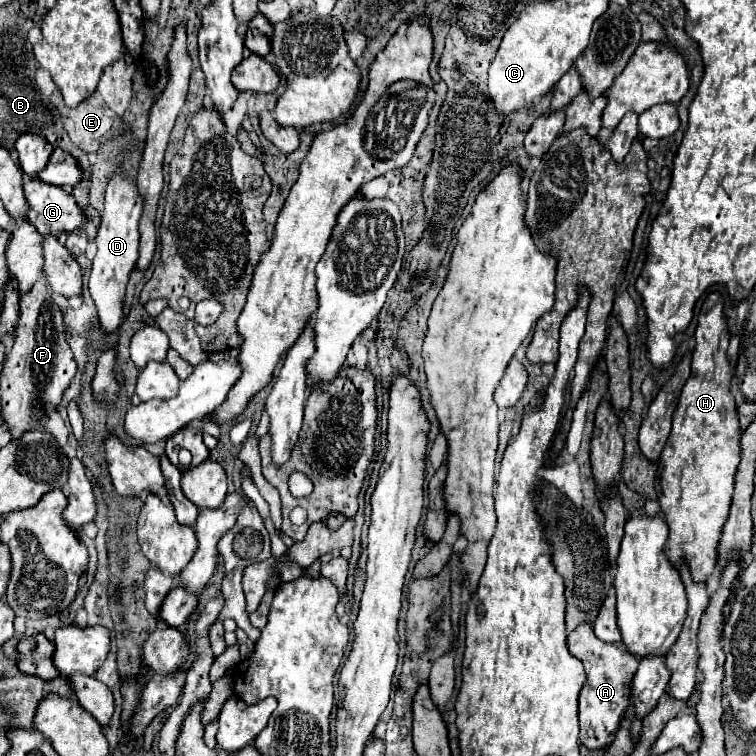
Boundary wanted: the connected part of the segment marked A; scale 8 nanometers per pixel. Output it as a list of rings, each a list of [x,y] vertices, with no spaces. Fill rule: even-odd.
[[[611,593],[599,611],[595,627],[591,627],[589,623],[581,623],[575,631],[567,635],[567,647],[583,663],[587,675],[585,687],[581,689],[579,695],[579,725],[581,725],[579,739],[589,749],[609,747],[613,735],[619,731],[619,725],[629,707],[629,687],[633,681],[633,671],[637,671],[639,663],[639,659],[633,659],[633,655],[629,655],[625,647],[621,647],[621,633],[617,631],[615,615],[617,615],[615,595]]]

